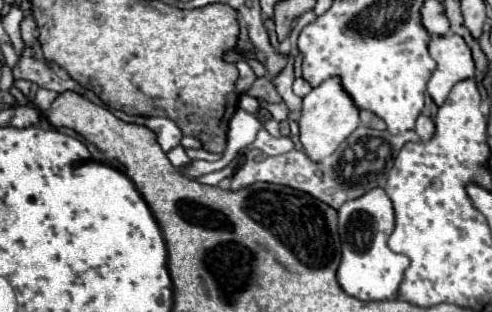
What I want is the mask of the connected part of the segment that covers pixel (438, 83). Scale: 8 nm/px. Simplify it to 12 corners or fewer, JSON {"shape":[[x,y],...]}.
{"shape":[[460,35],[430,37],[436,71],[428,93],[442,105],[454,83],[474,77]]}

